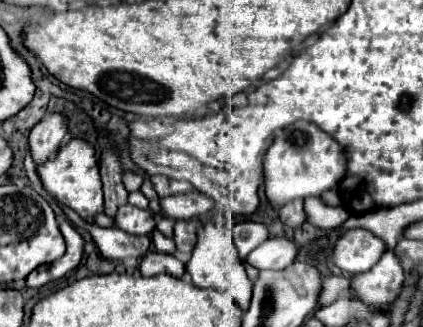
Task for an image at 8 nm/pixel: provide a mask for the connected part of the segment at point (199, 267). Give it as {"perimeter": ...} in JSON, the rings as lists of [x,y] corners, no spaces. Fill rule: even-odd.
{"perimeter":[[[211,222],[203,224],[199,228],[197,244],[191,252],[189,262],[185,264],[185,270],[189,270],[189,274],[193,278],[193,284],[203,286],[203,288],[211,286],[211,288],[217,288],[217,290],[227,290],[235,298],[239,308],[247,310],[249,300],[251,300],[251,286],[253,284],[245,274],[245,266],[243,266],[241,258],[237,256],[237,248],[235,248],[229,226],[215,226]]]}

